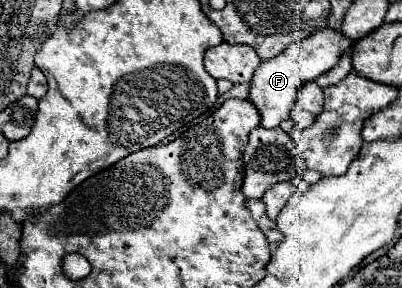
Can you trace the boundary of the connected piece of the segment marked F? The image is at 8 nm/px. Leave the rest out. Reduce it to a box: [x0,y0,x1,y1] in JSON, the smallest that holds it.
[249,25,353,129]

